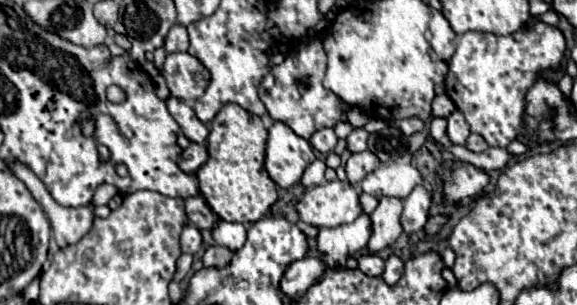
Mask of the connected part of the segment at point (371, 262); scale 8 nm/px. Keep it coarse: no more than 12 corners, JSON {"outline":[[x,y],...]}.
{"outline":[[362,254],[358,268],[368,276],[384,272],[384,260],[378,254]]}

